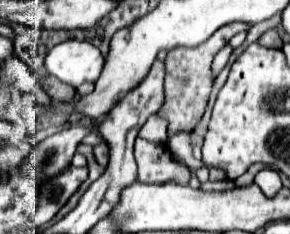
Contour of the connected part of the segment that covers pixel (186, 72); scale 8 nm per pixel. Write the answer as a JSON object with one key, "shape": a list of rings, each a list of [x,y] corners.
{"shape":[[[230,23],[226,27],[220,27],[210,39],[206,39],[204,43],[200,43],[198,47],[176,47],[168,53],[166,57],[166,101],[162,105],[162,109],[158,111],[158,115],[162,115],[164,119],[168,119],[168,133],[176,133],[176,131],[192,131],[210,97],[210,89],[212,89],[212,79],[210,79],[210,65],[214,55],[240,31],[248,31],[250,25],[246,23]]]}

